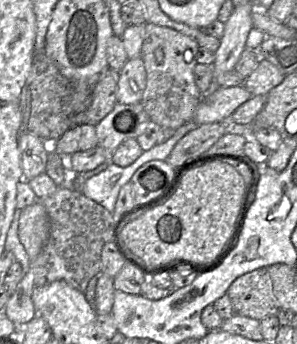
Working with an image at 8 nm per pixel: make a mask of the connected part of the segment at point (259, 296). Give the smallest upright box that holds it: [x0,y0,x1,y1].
[229,267,280,320]

